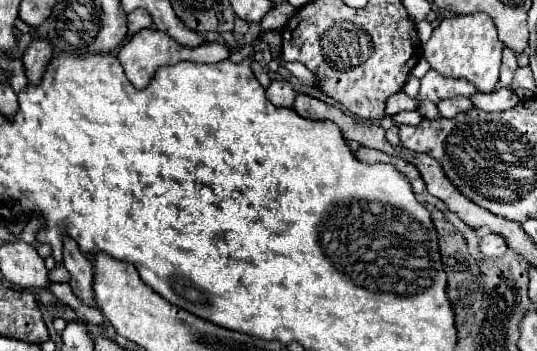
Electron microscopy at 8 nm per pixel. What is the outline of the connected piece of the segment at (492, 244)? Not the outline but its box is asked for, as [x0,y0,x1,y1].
[478,235,506,257]

